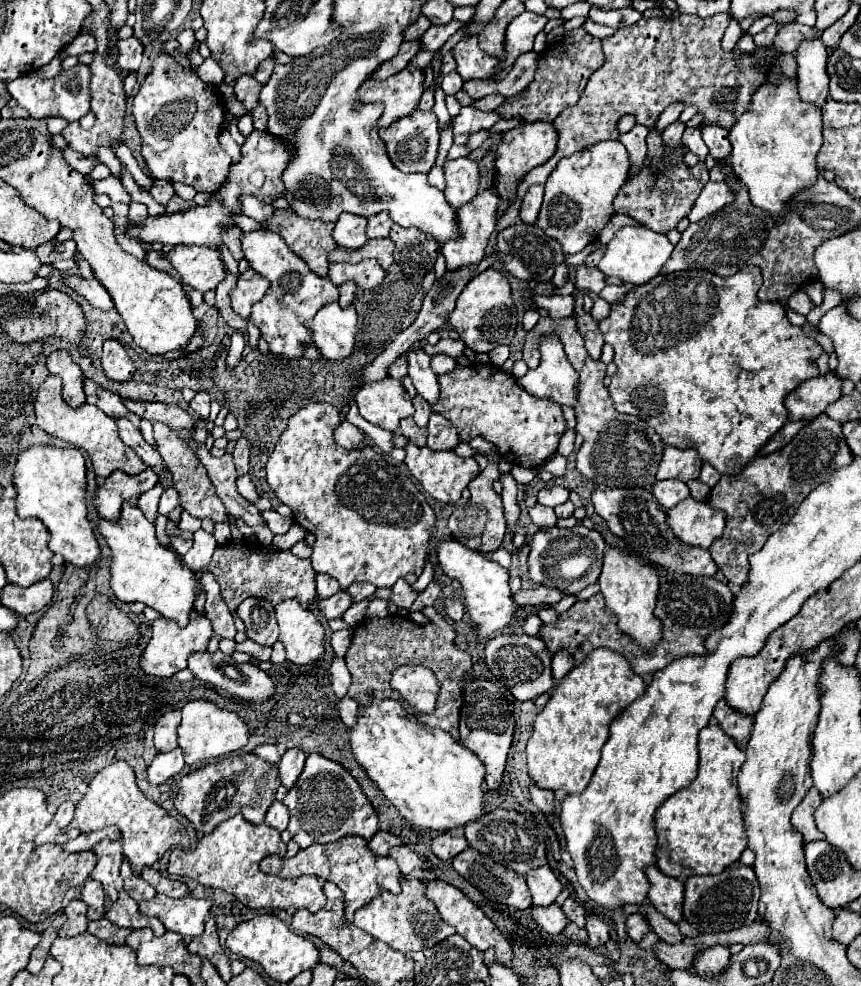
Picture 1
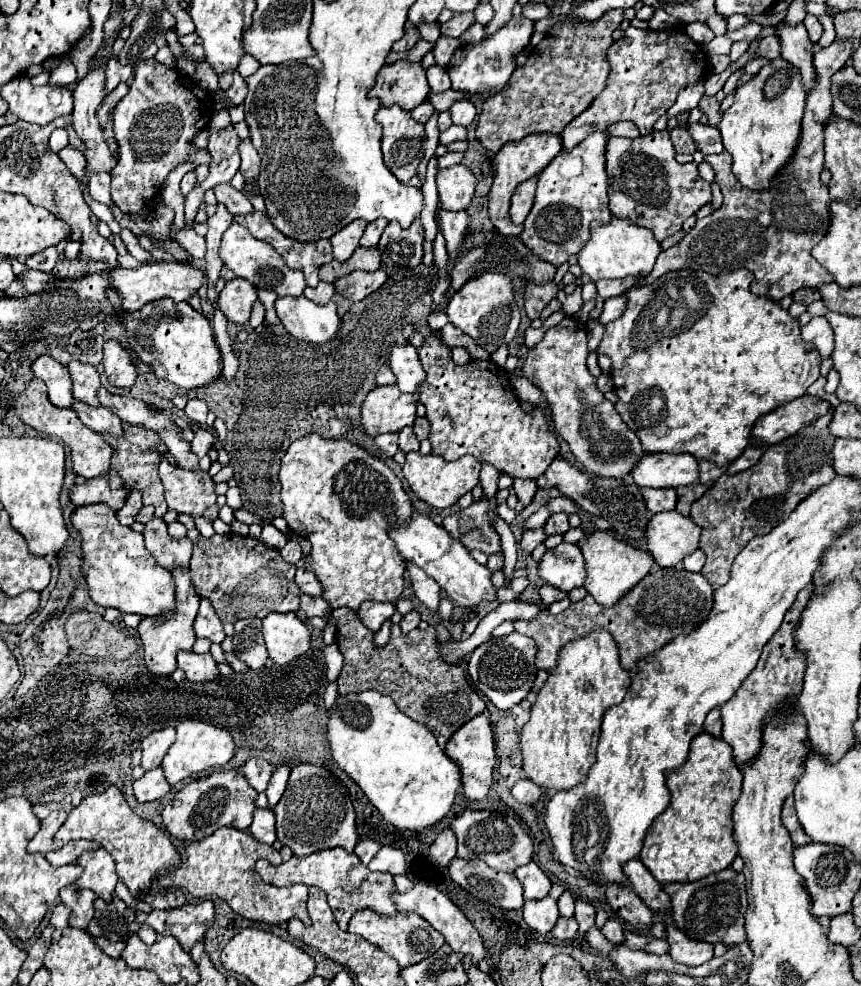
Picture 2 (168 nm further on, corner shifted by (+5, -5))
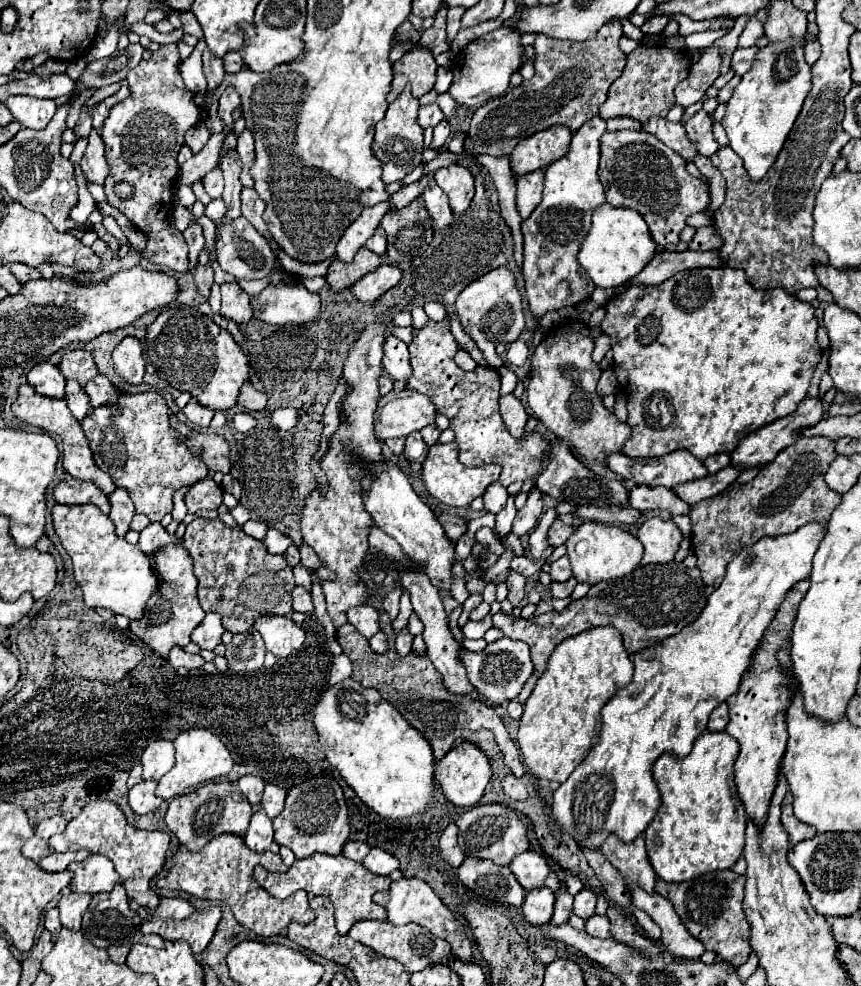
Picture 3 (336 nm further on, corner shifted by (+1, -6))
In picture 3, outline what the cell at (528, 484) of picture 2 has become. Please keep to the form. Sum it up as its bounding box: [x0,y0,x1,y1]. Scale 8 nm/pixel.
[511,487,543,537]

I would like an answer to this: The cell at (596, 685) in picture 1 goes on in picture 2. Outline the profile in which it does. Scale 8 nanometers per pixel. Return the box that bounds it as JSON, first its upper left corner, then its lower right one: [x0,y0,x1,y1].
[521,630,631,790]

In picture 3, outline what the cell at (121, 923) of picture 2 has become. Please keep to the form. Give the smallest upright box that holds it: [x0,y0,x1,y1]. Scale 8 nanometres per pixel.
[81,883,165,949]

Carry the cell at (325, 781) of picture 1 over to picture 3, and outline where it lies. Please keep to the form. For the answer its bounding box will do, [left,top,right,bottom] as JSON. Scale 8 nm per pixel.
[273,777,349,859]

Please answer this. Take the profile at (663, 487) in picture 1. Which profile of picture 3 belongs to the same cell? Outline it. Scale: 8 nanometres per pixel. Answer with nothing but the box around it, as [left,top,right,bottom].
[629,485,691,515]

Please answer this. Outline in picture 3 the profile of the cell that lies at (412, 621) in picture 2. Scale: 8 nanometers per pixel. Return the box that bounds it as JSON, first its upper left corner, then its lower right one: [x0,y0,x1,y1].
[395,629,413,655]

